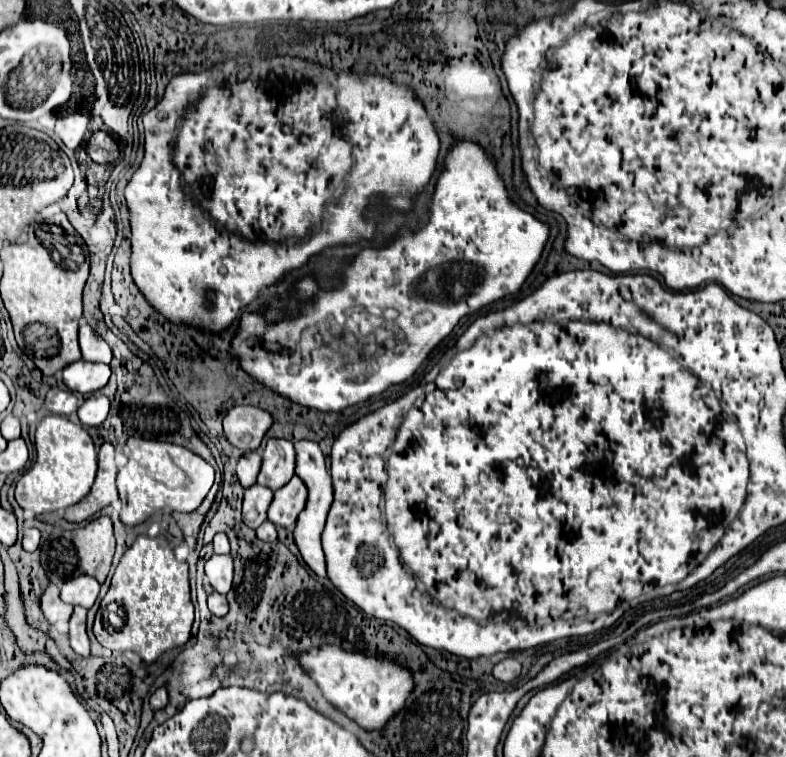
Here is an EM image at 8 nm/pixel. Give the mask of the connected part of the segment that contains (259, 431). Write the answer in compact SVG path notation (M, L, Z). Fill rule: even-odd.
M234 406L224 418L228 442L240 450L256 450L272 426L272 416L256 406Z

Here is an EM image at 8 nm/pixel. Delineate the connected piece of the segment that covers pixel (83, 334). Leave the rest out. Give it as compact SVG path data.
M82 324L80 326L80 350L82 350L82 358L88 362L102 362L102 364L110 364L112 360L112 350L106 346L106 342L94 332L94 328L90 324Z

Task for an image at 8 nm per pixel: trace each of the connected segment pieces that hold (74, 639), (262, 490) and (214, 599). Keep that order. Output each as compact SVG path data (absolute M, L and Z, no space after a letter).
M74 608L74 614L70 618L70 646L78 656L90 656L90 640L86 634L86 608Z
M254 484L244 492L244 502L242 502L242 520L250 528L258 528L266 520L266 510L272 502L272 490L266 486Z
M212 592L208 596L208 608L214 616L226 616L228 614L228 602L226 602L226 596L218 594L218 592Z

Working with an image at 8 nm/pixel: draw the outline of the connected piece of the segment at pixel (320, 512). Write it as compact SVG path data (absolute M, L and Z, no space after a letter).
M298 440L294 442L296 448L296 476L300 476L300 480L306 484L308 488L308 502L306 508L300 512L300 518L296 520L296 528L294 528L294 542L304 558L304 562L322 578L326 578L326 564L324 564L324 550L322 544L318 542L326 524L326 516L332 504L332 480L330 480L330 472L326 470L326 460L324 454L318 446L318 442L312 440Z

